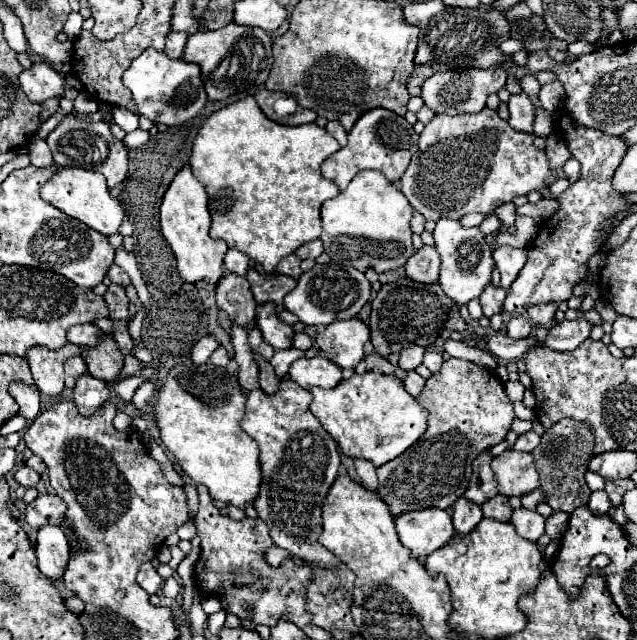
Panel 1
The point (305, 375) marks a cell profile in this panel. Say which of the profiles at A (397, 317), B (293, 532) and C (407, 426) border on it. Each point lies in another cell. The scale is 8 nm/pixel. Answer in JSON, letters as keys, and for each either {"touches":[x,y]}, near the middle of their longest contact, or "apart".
{"A":"apart","B":{"touches":[298,384]},"C":{"touches":[325,387]}}

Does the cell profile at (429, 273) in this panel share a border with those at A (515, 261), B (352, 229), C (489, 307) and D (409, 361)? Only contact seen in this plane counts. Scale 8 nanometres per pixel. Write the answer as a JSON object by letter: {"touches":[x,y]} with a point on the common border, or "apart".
{"A":"apart","B":{"touches":[408,259]},"C":"apart","D":"apart"}

